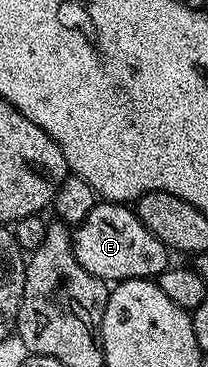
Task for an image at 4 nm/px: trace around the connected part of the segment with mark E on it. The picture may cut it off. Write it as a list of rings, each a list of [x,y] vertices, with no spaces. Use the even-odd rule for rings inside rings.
[[[114,201],[96,202],[95,208],[74,228],[77,261],[93,277],[104,281],[155,279],[169,266],[169,249],[135,216],[130,206]]]

